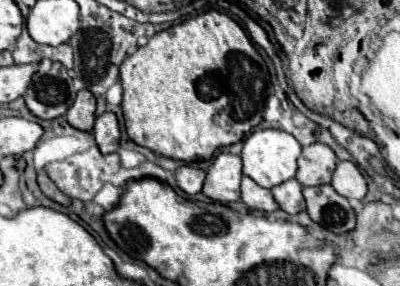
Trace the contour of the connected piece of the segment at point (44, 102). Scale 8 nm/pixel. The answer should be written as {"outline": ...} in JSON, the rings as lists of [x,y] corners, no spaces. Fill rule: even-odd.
{"outline":[[[53,60],[39,62],[31,86],[25,92],[27,108],[41,120],[53,120],[65,116],[75,100],[75,86],[63,64]]]}

